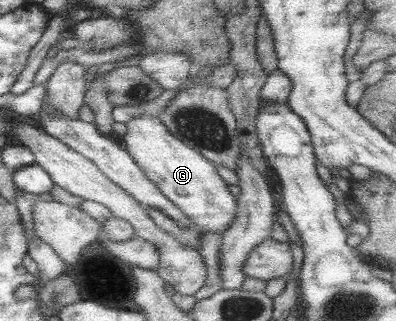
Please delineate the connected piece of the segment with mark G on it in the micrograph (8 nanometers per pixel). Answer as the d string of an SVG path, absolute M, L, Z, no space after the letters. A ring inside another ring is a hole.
M141 115L126 126L126 135L120 143L165 198L177 206L196 230L224 233L235 220L238 197L229 192L228 183L221 179L216 166L170 134L157 117Z

